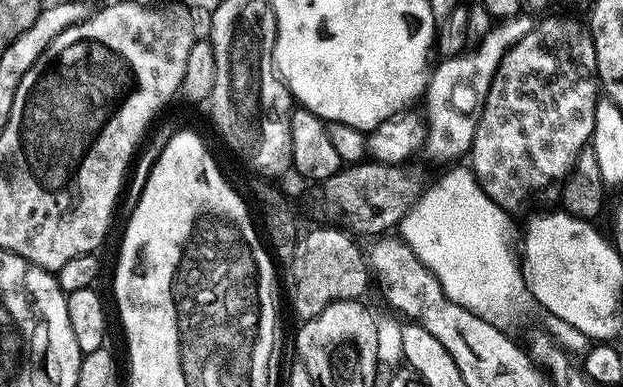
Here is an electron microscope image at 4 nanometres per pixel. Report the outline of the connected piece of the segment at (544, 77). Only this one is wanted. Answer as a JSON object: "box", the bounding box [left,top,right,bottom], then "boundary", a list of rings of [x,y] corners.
{"box":[468,17,600,211],"boundary":[[[562,17],[556,23],[556,35],[536,37],[537,30],[530,29],[525,40],[517,41],[505,53],[492,79],[484,107],[477,116],[478,126],[468,154],[468,165],[482,190],[501,209],[515,211],[537,193],[565,182],[582,150],[591,144],[600,81],[592,72],[598,63],[594,33],[583,22],[582,25],[570,17]]]}

